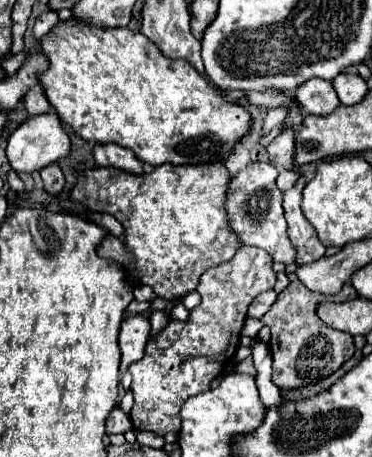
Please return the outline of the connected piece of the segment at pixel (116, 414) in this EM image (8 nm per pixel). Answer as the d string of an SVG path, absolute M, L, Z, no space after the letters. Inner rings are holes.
M115 407L107 417L107 435L111 435L111 433L127 433L129 429L133 429L133 425L129 421L129 415L123 413L119 407Z

